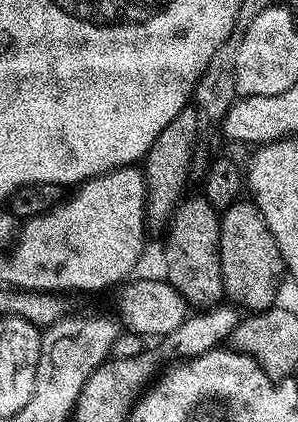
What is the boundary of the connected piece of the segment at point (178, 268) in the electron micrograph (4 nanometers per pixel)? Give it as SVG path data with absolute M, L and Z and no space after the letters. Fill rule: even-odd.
M205 196L189 198L178 203L165 231L167 242L164 278L172 288L176 288L176 292L180 292L187 307L213 308L224 298L218 255L220 214Z

